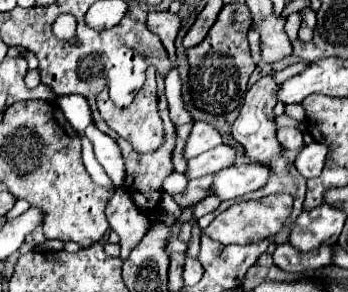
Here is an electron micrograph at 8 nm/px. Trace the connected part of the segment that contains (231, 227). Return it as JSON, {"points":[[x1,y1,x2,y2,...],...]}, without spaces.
{"points":[[273,194,273,196,265,196,259,200,237,202,217,215,202,232,221,244,261,242,269,236,275,236,287,224,291,210,293,210,293,198,289,194,283,194,283,200,281,200,281,194]]}

